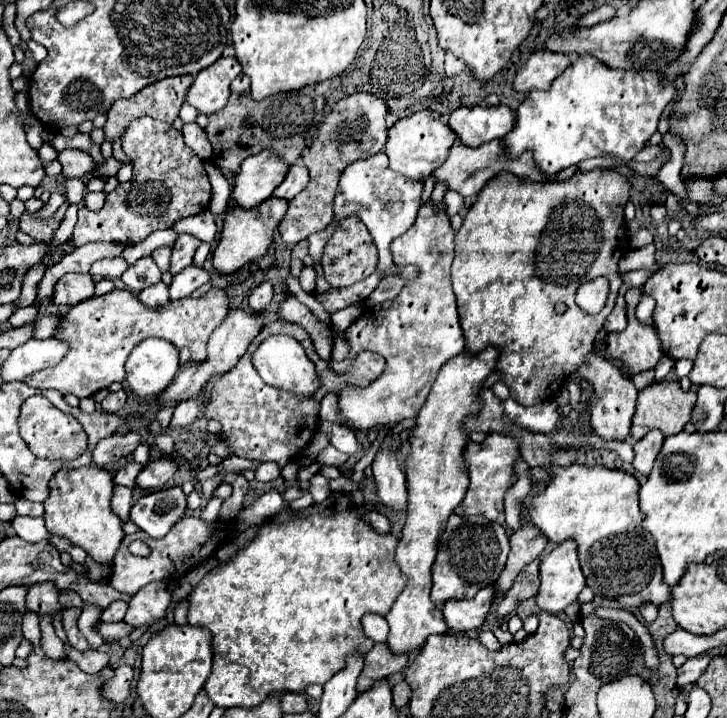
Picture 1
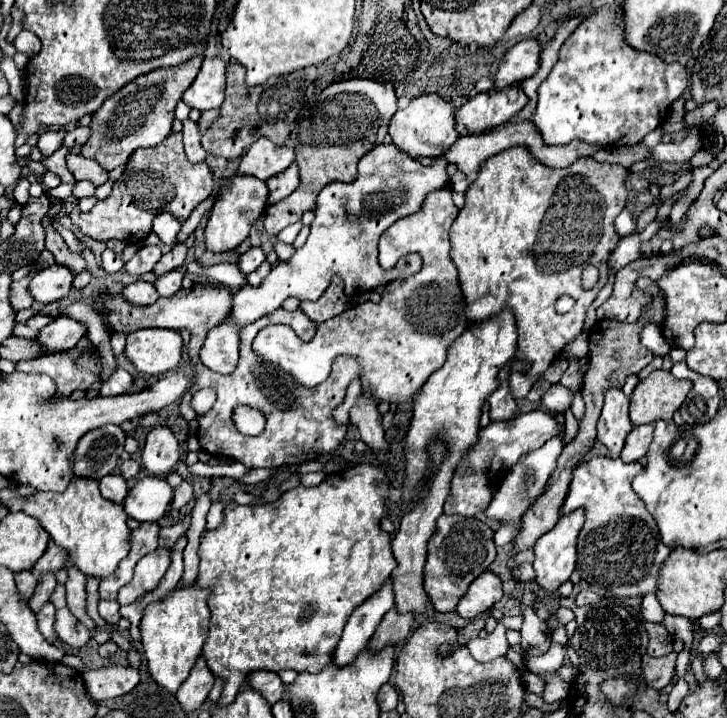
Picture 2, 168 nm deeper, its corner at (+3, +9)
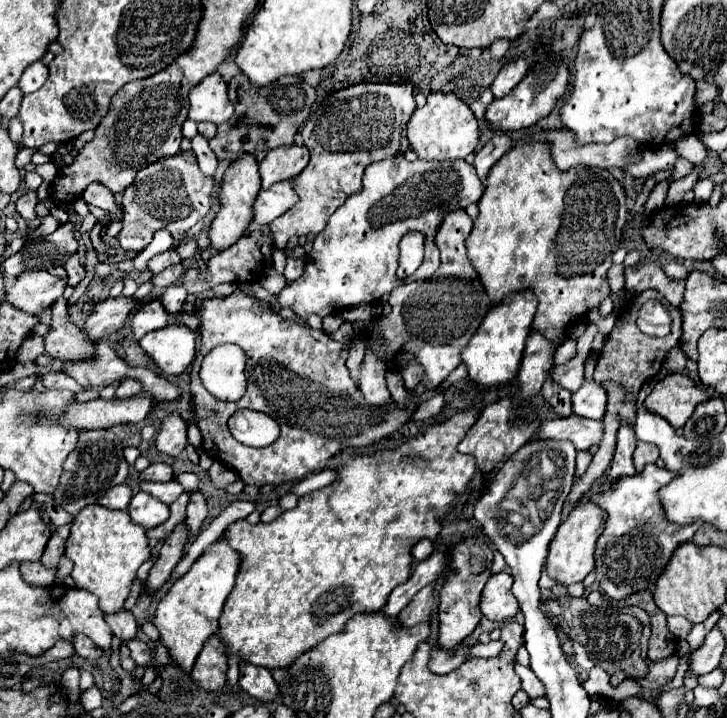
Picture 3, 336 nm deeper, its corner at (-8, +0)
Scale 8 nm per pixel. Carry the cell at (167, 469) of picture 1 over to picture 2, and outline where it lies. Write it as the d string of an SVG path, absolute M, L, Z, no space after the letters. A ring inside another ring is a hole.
M157 426L147 434L147 444L143 448L143 466L153 476L165 476L173 470L179 460L179 442L171 428Z

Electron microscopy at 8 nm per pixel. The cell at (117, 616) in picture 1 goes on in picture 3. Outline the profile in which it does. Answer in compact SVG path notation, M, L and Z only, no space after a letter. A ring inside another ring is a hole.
M118 611L116 615L104 615L104 619L110 625L112 633L118 635L122 641L130 641L136 637L138 623L130 611Z

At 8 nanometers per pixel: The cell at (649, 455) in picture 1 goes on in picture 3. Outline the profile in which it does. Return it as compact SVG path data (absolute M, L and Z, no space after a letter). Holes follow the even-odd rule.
M638 441L638 447L634 451L634 467L636 467L636 471L642 471L644 465L648 465L648 463L656 463L656 459L658 459L658 447L652 445L652 443Z

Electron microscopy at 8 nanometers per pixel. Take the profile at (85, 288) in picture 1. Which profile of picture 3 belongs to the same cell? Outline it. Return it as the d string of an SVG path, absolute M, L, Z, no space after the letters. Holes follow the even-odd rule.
M26 271L16 277L14 285L10 287L8 303L14 307L40 315L40 311L46 311L56 303L66 289L66 279L54 277L48 271Z

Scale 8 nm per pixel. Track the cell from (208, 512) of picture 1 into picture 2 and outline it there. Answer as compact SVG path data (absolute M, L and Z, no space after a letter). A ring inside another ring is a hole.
M189 516L179 522L179 524L173 524L173 526L165 526L159 530L159 546L163 548L173 548L173 544L177 542L179 536L187 534L187 528L189 528Z

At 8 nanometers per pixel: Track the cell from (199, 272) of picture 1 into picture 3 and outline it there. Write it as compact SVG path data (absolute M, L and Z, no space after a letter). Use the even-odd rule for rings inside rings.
M174 283L174 285L166 287L166 291L162 293L160 301L162 301L162 305L164 305L164 309L166 309L168 313L178 313L178 311L184 309L186 295L188 295L188 293L186 293L184 285L182 285L182 283Z

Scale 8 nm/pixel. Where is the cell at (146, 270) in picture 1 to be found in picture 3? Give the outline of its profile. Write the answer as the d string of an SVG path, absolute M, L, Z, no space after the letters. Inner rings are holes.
M170 249L170 251L164 251L164 253L156 255L156 257L152 257L152 259L148 261L148 269L156 275L156 273L168 269L170 265L174 265L174 263L178 263L178 261L180 261L180 257L176 255L174 249Z

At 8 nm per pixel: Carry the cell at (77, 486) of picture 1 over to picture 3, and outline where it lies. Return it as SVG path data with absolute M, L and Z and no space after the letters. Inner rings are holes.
M98 503L86 505L80 513L74 515L74 521L70 525L70 537L66 539L66 557L74 563L72 579L76 581L76 585L94 593L104 613L122 611L124 599L128 597L138 567L150 557L146 529L136 527L128 511L112 511L100 507Z

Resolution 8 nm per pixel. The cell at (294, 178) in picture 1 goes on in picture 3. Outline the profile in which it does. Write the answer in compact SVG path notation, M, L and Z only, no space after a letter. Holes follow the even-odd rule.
M292 181L276 183L270 189L262 189L254 203L254 223L268 225L276 217L284 215L298 203L298 193L294 191Z

